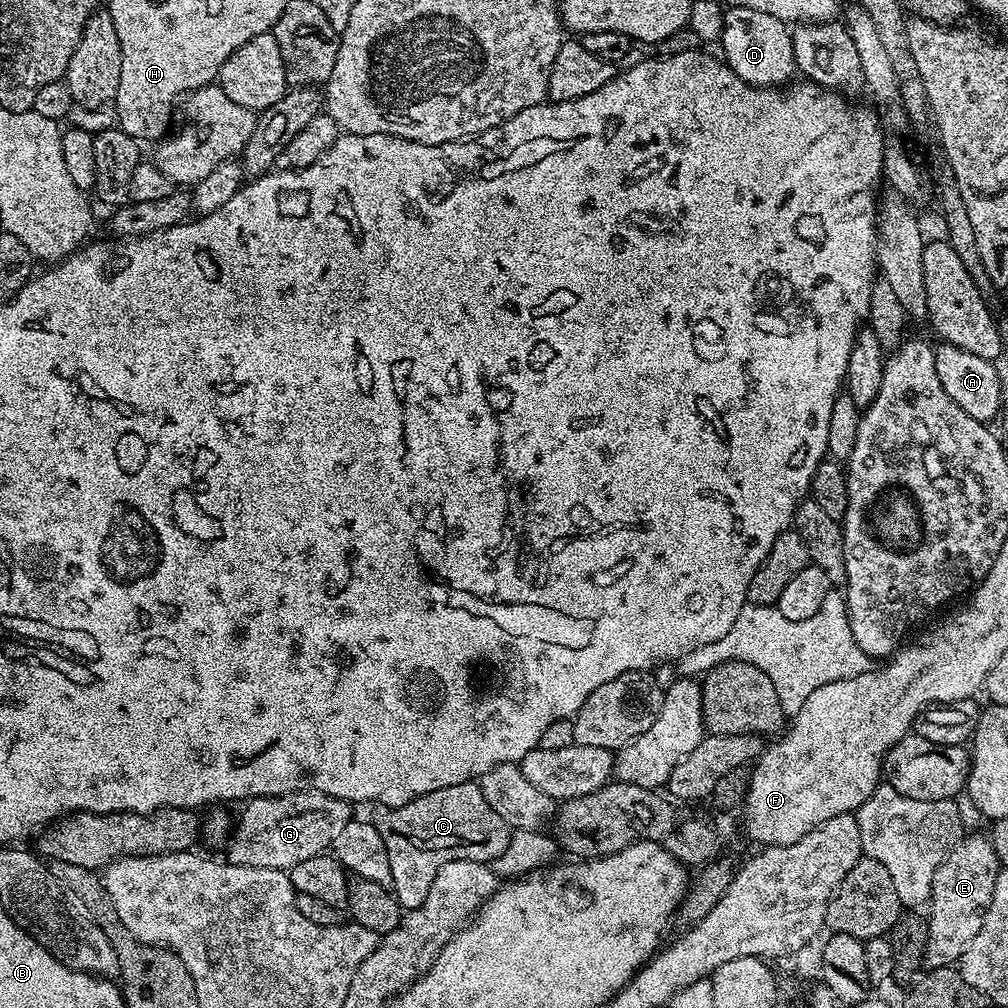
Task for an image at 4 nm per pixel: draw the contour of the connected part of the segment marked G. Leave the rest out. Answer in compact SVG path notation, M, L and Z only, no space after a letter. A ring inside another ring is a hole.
M287 792L285 796L259 796L247 801L226 845L227 859L248 867L291 870L306 858L327 853L342 826L354 819L353 805L321 792Z

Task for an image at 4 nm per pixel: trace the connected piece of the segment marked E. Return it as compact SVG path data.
M964 834L945 854L944 861L934 872L932 895L926 904L928 937L924 951L925 969L959 965L962 954L966 954L966 946L970 946L978 930L982 930L984 915L992 901L994 882L1001 867L998 854L987 835Z

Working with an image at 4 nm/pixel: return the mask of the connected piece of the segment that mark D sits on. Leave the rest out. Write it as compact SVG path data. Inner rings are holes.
M728 8L724 14L718 47L728 68L734 70L742 82L755 88L784 86L797 75L792 28L783 20L774 18L774 14L762 14L762 10L749 8Z

